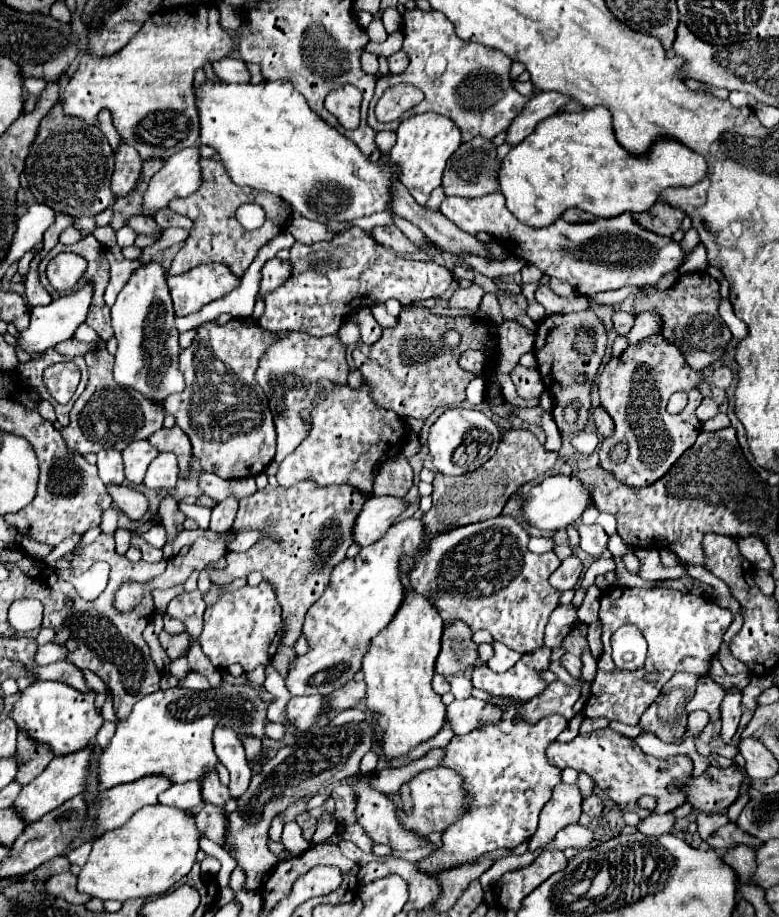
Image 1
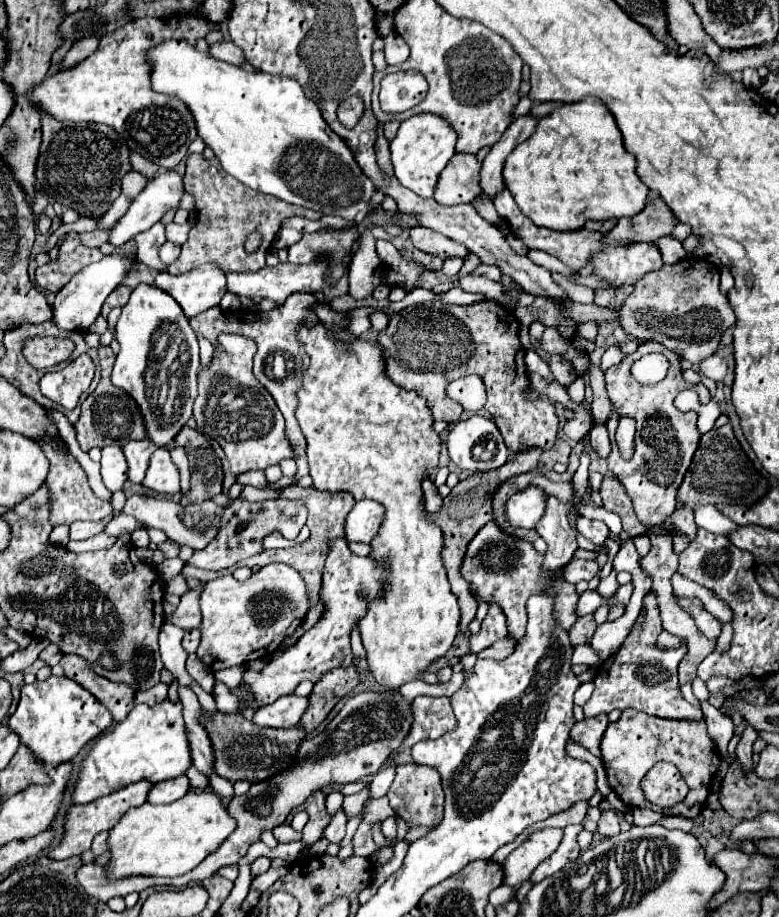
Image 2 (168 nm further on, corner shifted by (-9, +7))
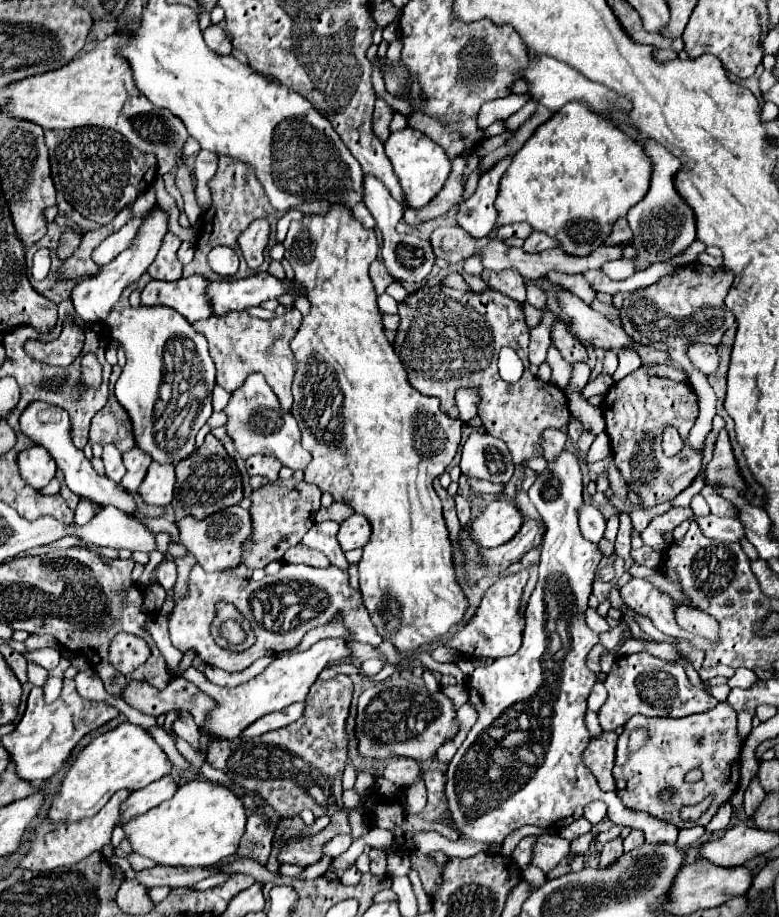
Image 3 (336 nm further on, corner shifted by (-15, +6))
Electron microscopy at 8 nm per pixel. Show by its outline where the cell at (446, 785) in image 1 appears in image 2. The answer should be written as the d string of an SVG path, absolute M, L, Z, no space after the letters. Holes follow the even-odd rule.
M399 764L395 768L395 780L387 792L391 808L401 816L403 820L409 822L409 826L437 826L437 820L443 816L443 788L441 788L441 778L437 776L435 768L429 766L419 766L419 764Z

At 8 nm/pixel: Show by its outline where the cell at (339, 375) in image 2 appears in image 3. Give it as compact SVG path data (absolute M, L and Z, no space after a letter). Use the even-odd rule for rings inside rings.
M331 205L327 215L305 215L301 221L293 221L289 227L289 233L285 237L285 247L287 253L285 257L289 259L291 267L295 269L295 279L299 283L303 283L307 287L307 299L311 301L311 311L309 315L303 317L303 323L297 331L297 335L291 339L291 349L295 353L297 359L297 373L293 379L293 417L299 423L301 435L303 435L303 447L313 455L313 461L307 465L305 469L305 481L317 485L321 491L327 491L333 495L335 501L343 501L349 503L355 513L365 515L371 521L373 533L369 543L363 547L363 557L359 561L359 587L361 587L361 595L363 595L363 603L365 609L371 615L371 621L375 625L375 629L379 629L379 635L393 643L397 647L397 651L401 653L411 653L423 645L433 645L437 643L441 637L445 637L455 625L459 625L465 619L467 613L467 597L463 593L463 589L459 587L457 579L455 579L455 571L453 571L453 547L449 541L449 533L441 515L441 501L433 489L433 479L439 477L441 473L445 473L445 469L449 467L449 463L453 461L457 447L461 443L461 427L463 423L459 419L451 419L447 417L441 409L439 409L439 399L435 397L427 397L421 395L419 391L415 391L409 383L407 383L407 373L399 361L399 357L395 355L393 347L389 345L385 333L383 333L383 323L379 317L379 307L377 307L377 295L369 277L369 265L375 261L377 251L379 251L379 241L373 229L365 229L359 221L355 221L351 217L351 209L345 209L341 205Z

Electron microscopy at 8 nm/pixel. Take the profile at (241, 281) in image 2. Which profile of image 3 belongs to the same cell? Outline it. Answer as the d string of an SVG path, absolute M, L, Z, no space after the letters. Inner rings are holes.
M255 273L243 279L221 279L213 281L207 289L213 315L225 315L229 311L243 311L251 305L261 305L263 301L277 299L279 295L299 291L305 293L303 285L295 279L277 279L269 273Z

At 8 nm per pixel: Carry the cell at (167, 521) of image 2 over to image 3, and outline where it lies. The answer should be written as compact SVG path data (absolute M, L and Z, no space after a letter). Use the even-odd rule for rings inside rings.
M239 505L221 509L219 513L213 513L205 519L195 517L183 517L181 521L175 521L179 529L179 541L187 547L189 553L195 555L197 563L207 569L207 573L223 571L225 567L237 567L241 561L241 543L251 535L251 517L247 509L241 509Z

